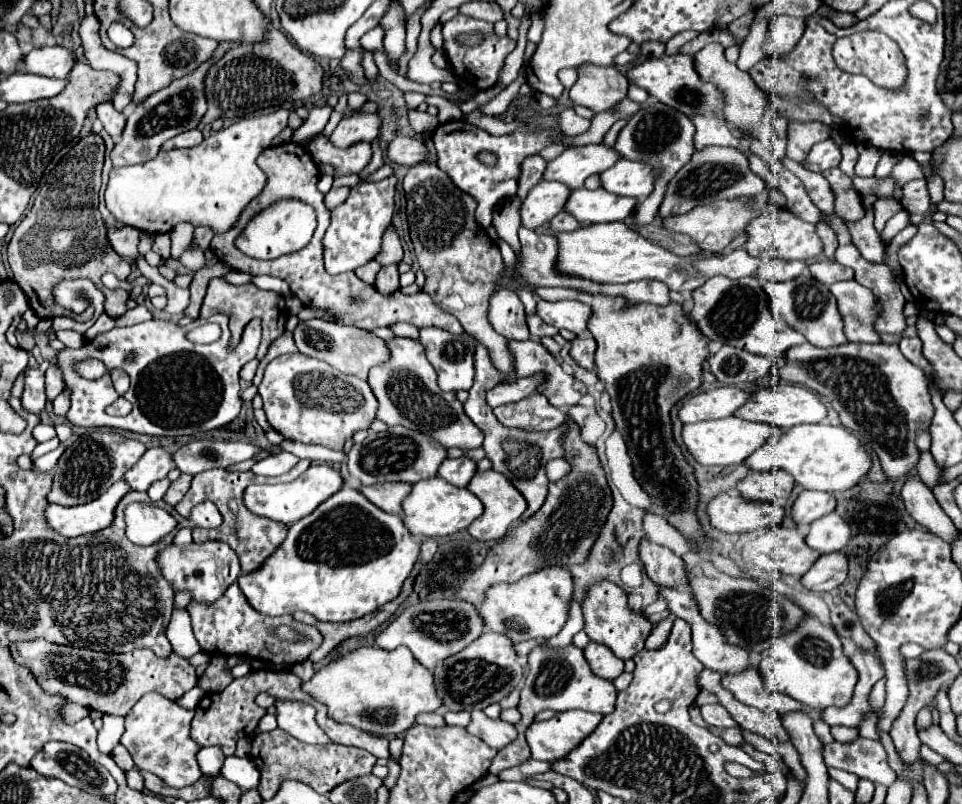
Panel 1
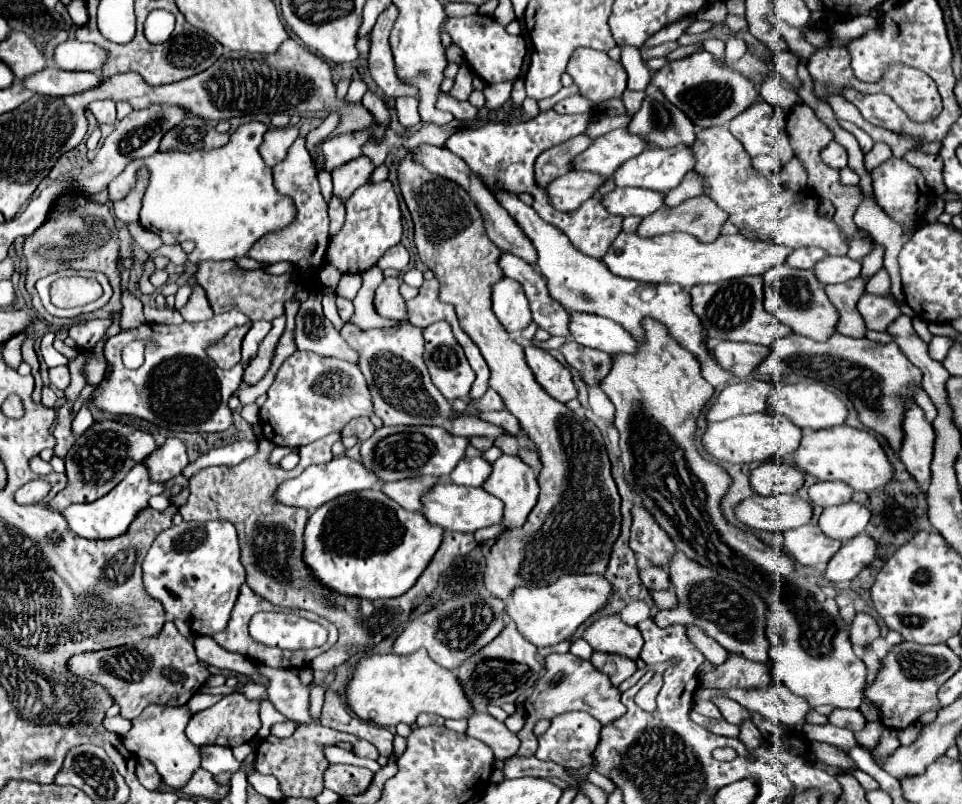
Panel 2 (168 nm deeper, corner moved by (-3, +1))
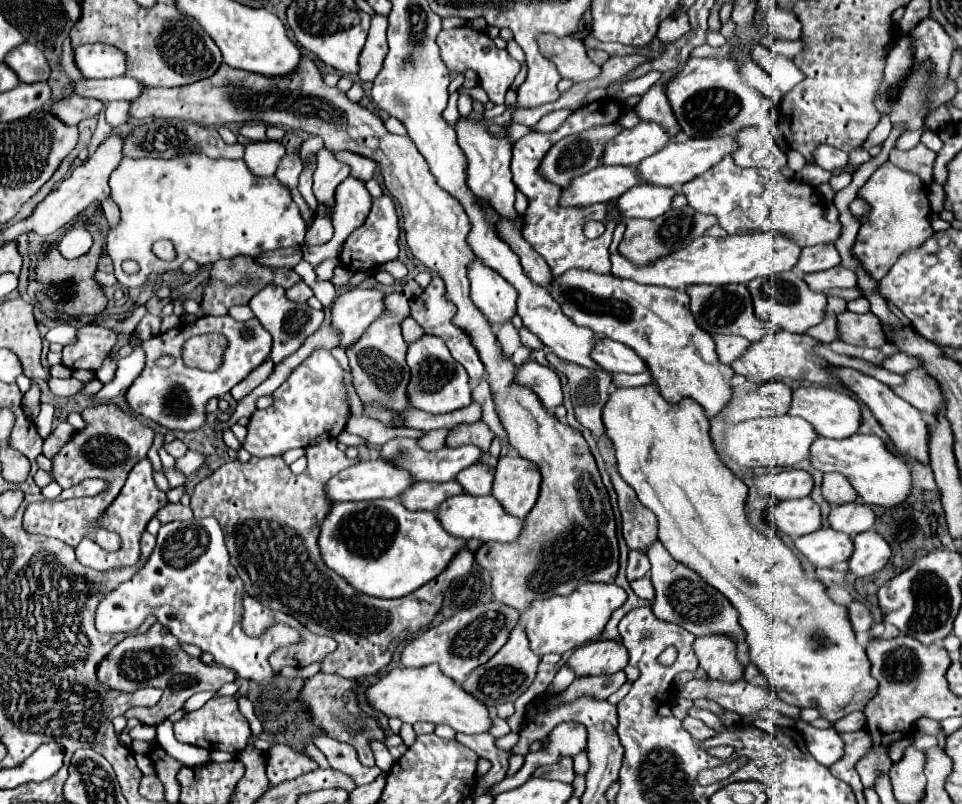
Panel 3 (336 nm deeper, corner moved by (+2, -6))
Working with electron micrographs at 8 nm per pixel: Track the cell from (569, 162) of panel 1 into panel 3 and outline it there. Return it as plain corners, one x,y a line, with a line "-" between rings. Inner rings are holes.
641,120
635,128
623,130
619,136
607,142
603,164
639,164
643,158
659,152
667,142
671,142
671,134
653,122

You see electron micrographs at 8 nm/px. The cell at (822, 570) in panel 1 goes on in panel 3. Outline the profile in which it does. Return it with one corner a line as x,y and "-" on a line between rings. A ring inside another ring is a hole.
873,530
857,534
853,542
855,542
855,552
849,560
851,564
849,572
855,574
857,578
879,572
891,558
891,546
887,544
887,540
881,534

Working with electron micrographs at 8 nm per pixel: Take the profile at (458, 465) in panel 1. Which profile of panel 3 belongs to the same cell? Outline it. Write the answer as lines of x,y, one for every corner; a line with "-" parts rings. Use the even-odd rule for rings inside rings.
473,464
457,474
457,482
463,486
463,490
471,496
483,496
491,494
495,468
487,464

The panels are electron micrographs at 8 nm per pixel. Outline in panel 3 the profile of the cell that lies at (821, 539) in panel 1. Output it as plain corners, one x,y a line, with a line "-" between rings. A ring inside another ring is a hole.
857,500
851,504
841,504
831,510
829,524
833,530
845,532
845,534
859,534
865,530
871,530
875,524
875,512
869,504

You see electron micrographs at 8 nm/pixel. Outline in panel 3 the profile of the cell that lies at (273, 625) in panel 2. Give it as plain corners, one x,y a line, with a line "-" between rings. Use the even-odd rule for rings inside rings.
193,518
193,520
185,520
185,522
169,522
169,524
161,526
161,530
157,534
157,546
153,550
153,554
149,556
147,564
131,580
119,584
115,590
107,592
101,598
101,602
95,610
95,626
103,634
135,632
145,622
145,616
153,614
153,616
157,616
157,620
163,626
167,626
173,632
173,636
179,642
189,642
189,644
199,646
203,652
209,652
217,664
233,670
241,678
255,680
269,692
271,676
273,676
273,668
267,662
269,654
279,646
296,644
300,642
301,638
297,630
283,626
283,624
271,626
259,637
247,636
241,628
243,594
245,594
243,582
229,562
229,552
225,548
223,532
213,518
201,518
201,520

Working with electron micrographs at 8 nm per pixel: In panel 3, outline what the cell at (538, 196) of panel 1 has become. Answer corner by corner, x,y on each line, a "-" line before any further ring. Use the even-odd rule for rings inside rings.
599,166
591,172
575,178
569,188
563,188
561,204
563,206
591,206
591,204
597,204
597,202
615,200
637,184
639,184
637,166

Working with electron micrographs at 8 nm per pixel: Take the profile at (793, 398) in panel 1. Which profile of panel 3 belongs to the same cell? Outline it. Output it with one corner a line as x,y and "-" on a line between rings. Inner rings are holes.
809,386
795,390
789,414
805,418
809,424
813,424
817,434
827,438
849,438
857,434
861,426
861,406
857,404
857,400
841,390
827,386

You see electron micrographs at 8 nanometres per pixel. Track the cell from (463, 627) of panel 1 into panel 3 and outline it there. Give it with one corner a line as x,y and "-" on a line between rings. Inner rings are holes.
501,602
477,604
473,608
465,608
459,614
451,616
443,624
429,628
421,636
417,636
411,644
405,646
401,654
401,664
407,668
419,668
427,664
439,664
441,672
453,678
457,684
463,684
465,678
481,664
491,660
499,648
509,640
511,630
519,622
519,612

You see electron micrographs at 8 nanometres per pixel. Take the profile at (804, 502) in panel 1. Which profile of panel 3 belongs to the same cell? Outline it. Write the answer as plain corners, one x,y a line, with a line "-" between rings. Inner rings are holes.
825,474
825,478
823,478
823,496
825,496
825,500
835,502
835,504
845,504
845,502
857,500
855,488
841,474

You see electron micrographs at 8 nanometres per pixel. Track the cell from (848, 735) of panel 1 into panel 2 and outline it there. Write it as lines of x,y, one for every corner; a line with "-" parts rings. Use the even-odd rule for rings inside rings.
836,709
828,719
832,725
850,729
852,733
858,733
858,729
864,729
866,725
866,719
858,709

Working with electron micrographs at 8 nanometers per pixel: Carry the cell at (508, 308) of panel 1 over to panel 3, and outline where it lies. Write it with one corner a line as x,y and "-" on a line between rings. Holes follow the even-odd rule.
475,258
467,266
467,276
471,282
471,300
491,324
499,326
515,314
517,292
499,272

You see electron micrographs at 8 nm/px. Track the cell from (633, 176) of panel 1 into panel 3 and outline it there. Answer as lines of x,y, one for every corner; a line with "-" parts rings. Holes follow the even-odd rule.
682,130
677,137
667,144
663,150
657,154
649,156
639,164
639,176
645,184
655,184
655,186
675,186
681,188
685,182
697,178
699,174
707,172
711,166
715,166
723,156
729,156
737,150
737,140
731,136
723,138
691,138

